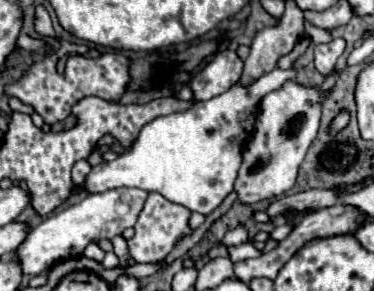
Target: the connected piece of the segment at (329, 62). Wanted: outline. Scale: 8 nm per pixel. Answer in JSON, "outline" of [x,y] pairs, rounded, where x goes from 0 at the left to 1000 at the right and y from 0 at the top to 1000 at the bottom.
{"outline":[[[888,131],[872,151],[845,151],[840,158],[840,227],[845,227],[845,241],[861,247],[861,254],[882,254],[922,162],[925,144],[917,131]]]}

